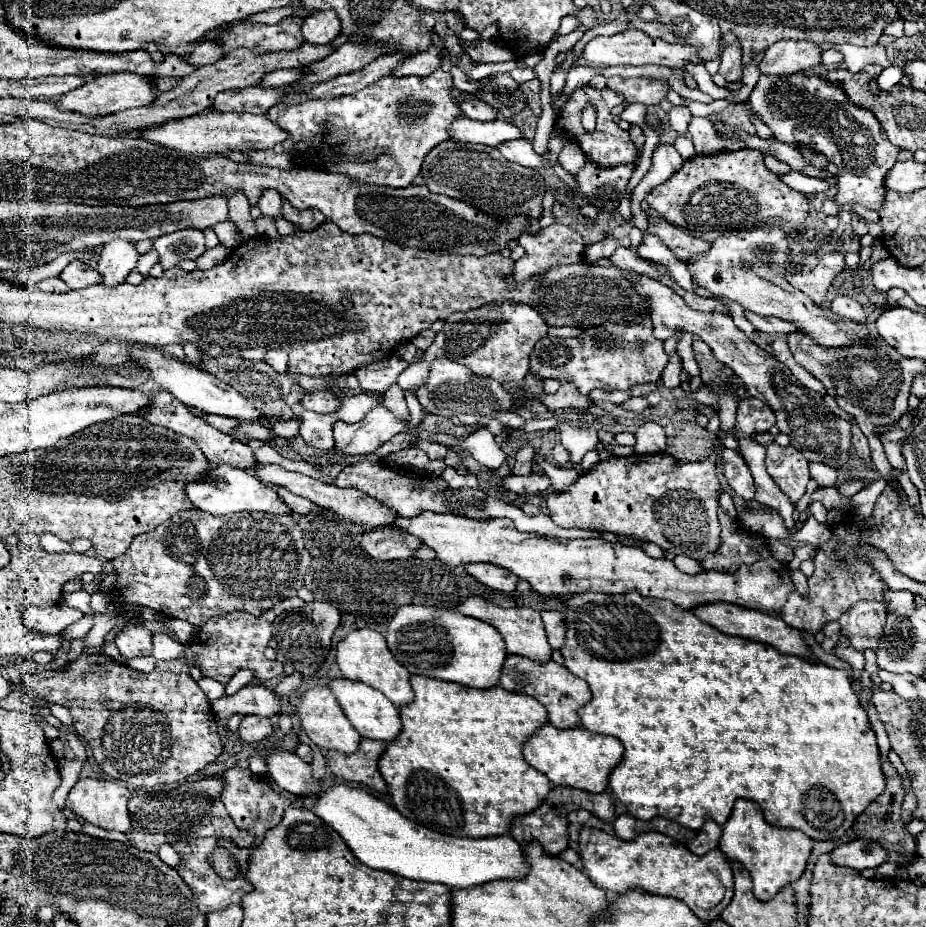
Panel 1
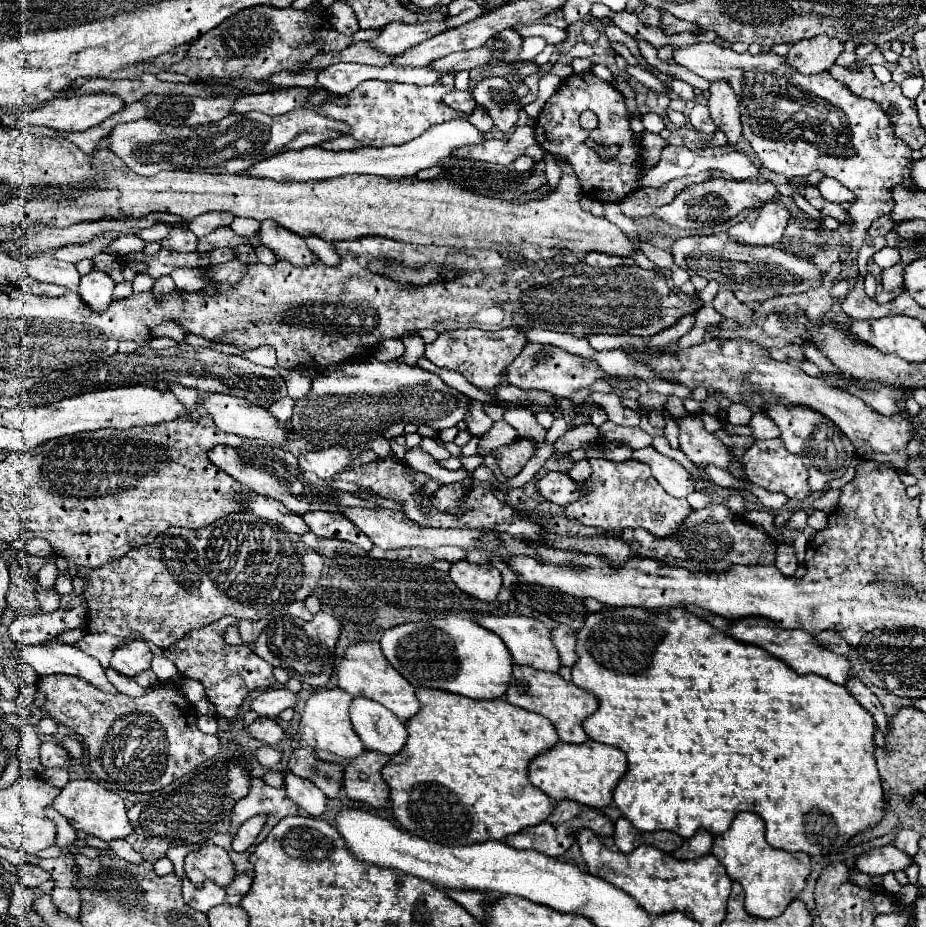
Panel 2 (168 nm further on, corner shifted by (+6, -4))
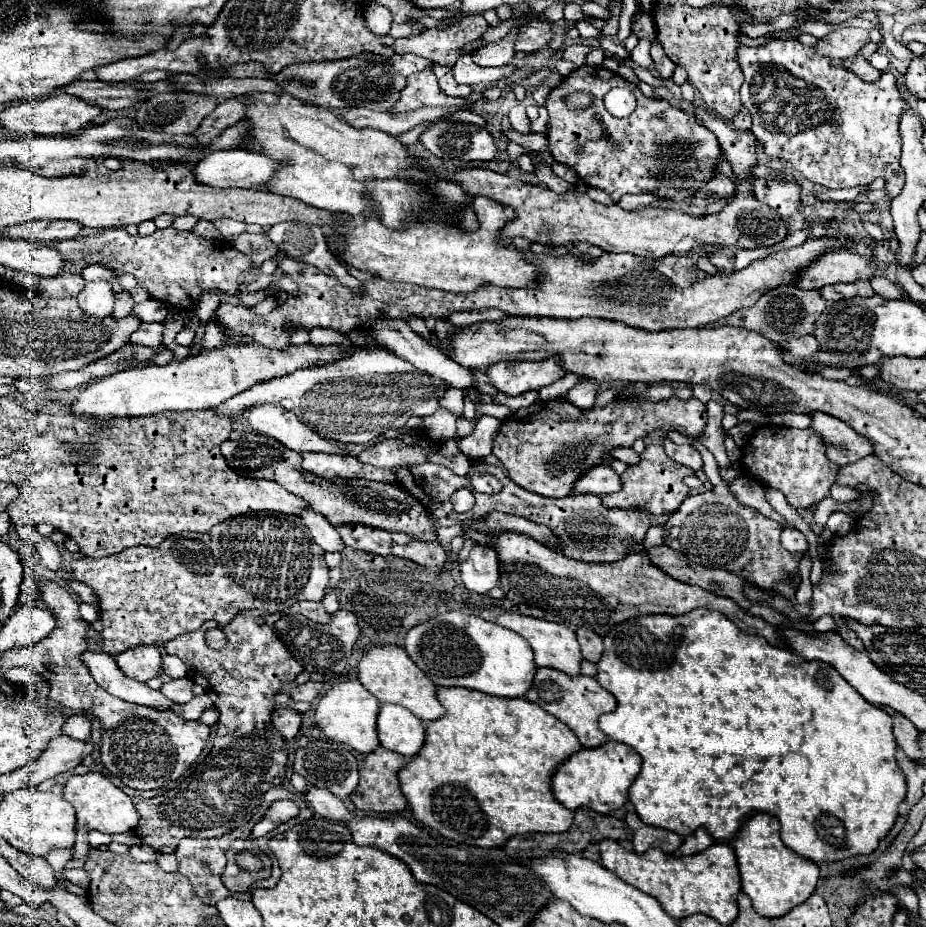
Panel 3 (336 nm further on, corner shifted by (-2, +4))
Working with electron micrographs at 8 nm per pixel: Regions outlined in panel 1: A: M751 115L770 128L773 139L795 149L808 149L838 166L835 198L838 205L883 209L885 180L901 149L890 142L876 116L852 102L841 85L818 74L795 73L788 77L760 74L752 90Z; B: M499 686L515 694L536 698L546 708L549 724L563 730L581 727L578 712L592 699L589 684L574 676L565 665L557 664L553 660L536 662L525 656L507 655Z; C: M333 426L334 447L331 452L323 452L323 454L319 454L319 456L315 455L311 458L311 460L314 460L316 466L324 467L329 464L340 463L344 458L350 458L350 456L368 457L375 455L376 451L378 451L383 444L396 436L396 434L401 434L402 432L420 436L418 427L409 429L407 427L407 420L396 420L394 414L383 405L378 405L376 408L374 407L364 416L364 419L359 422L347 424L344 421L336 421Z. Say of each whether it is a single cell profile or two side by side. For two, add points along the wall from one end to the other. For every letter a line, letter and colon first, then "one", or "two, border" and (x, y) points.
A: one
B: one
C: one

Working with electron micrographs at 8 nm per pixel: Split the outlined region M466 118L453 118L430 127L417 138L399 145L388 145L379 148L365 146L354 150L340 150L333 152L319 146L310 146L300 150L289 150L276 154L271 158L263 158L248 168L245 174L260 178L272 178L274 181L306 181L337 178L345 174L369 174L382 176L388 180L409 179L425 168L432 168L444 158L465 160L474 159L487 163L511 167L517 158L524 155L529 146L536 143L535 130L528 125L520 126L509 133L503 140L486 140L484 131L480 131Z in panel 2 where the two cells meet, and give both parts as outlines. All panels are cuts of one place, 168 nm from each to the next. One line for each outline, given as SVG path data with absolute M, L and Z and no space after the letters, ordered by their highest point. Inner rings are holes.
M453 118L430 127L417 138L399 145L388 145L379 148L365 146L354 150L333 152L319 146L310 146L300 150L289 150L271 158L263 158L248 168L245 174L260 178L272 178L274 181L306 181L337 178L345 174L369 174L382 176L388 180L409 179L425 168L432 168L444 158L451 157L452 151L464 146L478 145L486 141L486 134L480 131L466 118Z
M528 125L520 126L509 133L509 137L503 140L486 140L483 143L472 146L464 146L452 151L453 159L474 159L487 163L511 167L517 158L524 155L529 146L536 143L535 130Z

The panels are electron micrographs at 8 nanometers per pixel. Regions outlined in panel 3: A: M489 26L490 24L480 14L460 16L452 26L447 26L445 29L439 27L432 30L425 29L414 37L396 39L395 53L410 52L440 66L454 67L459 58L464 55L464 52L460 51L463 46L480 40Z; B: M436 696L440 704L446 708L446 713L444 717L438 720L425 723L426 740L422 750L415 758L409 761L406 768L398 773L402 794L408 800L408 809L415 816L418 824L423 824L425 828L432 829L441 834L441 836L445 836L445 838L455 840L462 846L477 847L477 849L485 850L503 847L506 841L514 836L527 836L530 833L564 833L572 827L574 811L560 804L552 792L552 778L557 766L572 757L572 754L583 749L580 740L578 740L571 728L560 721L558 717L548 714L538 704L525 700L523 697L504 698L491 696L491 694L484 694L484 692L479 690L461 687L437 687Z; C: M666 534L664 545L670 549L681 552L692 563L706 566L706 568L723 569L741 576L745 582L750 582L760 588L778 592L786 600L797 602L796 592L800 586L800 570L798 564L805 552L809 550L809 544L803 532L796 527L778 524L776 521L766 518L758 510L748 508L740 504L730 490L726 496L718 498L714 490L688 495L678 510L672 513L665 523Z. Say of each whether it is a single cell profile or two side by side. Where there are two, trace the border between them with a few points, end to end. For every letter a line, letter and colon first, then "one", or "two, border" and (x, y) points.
A: one
B: one
C: two, border (783, 527), (780, 532), (781, 545), (790, 552), (803, 553)

